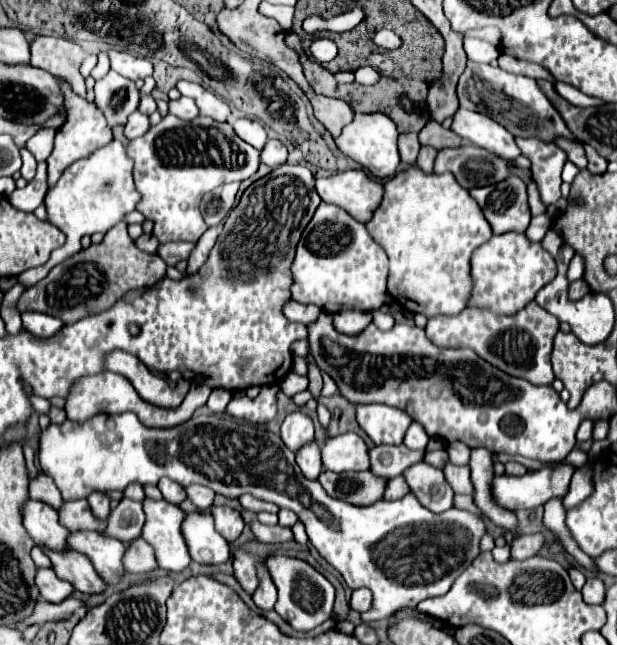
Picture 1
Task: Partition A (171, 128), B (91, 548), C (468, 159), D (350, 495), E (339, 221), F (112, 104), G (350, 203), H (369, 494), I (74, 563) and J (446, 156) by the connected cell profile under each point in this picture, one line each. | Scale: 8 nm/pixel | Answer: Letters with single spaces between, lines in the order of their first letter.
A
B
C J
D H
E
F
G
I

